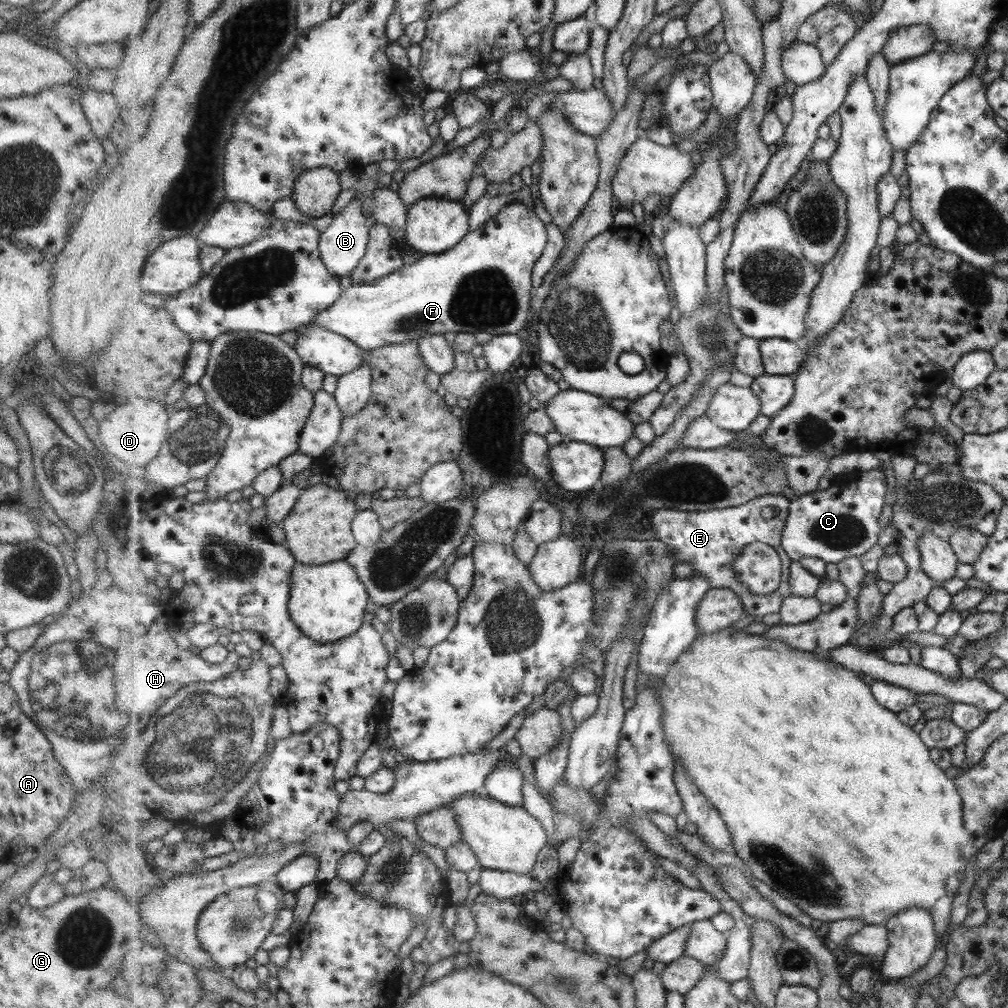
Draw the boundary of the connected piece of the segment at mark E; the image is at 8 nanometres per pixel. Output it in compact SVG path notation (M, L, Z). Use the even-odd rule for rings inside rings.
M768 494L758 496L741 506L713 509L707 512L687 513L673 508L661 509L655 511L651 523L656 539L669 546L669 550L673 552L677 563L687 561L689 564L693 564L694 572L701 573L703 578L707 578L712 588L733 590L744 602L746 614L762 617L765 614L773 614L773 612L779 613L785 600L794 596L790 584L792 559L782 546L785 526L790 516L791 503L792 500L782 494ZM765 506L767 508L769 506L779 508L777 516L767 520L763 518ZM757 542L772 545L782 558L782 585L772 595L759 596L753 594L747 586L737 580L737 571L733 567L733 563L741 555L741 551L748 545Z

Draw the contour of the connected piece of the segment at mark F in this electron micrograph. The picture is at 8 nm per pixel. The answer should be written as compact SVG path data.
M510 202L478 229L451 250L441 254L423 255L412 265L405 265L392 275L372 283L355 283L347 287L341 298L327 308L309 325L328 329L356 342L367 352L384 345L418 341L428 334L445 332L520 334L531 317L533 296L533 269L548 246L548 228L535 210L519 202Z

